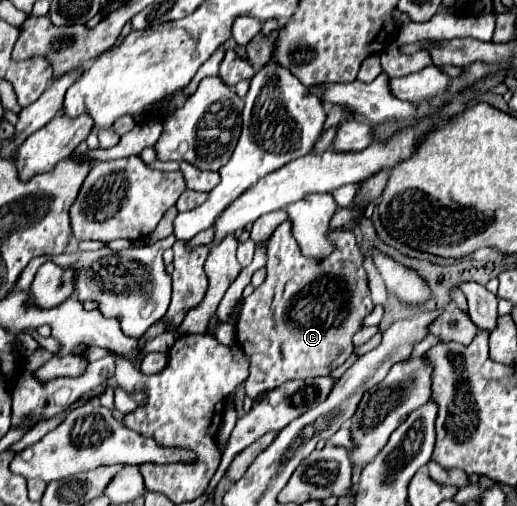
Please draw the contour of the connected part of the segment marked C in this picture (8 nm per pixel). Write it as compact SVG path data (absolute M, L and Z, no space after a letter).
M284 221L282 225L278 225L278 229L274 229L274 233L264 243L264 251L266 251L266 257L268 257L268 261L266 261L266 279L264 279L264 283L260 287L254 289L252 295L242 299L240 311L238 311L238 317L236 317L236 329L238 329L238 341L240 341L238 345L242 347L242 351L246 353L248 361L250 361L250 375L246 379L246 395L250 399L260 397L262 393L282 385L288 379L308 379L308 377L332 373L336 367L340 367L350 357L350 353L352 353L352 335L362 329L364 317L368 313L372 313L372 309L374 309L372 295L370 295L370 285L368 285L368 275L366 275L366 269L364 269L364 255L360 251L360 245L356 241L354 231L330 231L328 233L328 241L334 245L334 251L330 253L330 257L326 257L324 261L316 261L314 257L306 257L298 249L298 241L294 241L294 235L290 233L290 221Z

